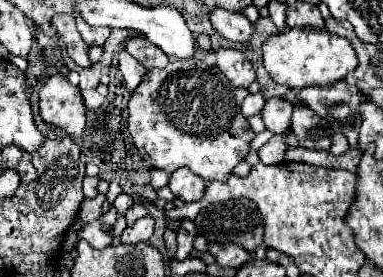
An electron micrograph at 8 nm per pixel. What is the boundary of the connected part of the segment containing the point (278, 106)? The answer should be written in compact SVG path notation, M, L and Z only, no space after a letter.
M269 98L263 108L263 122L275 134L285 134L291 126L293 106L283 98Z

